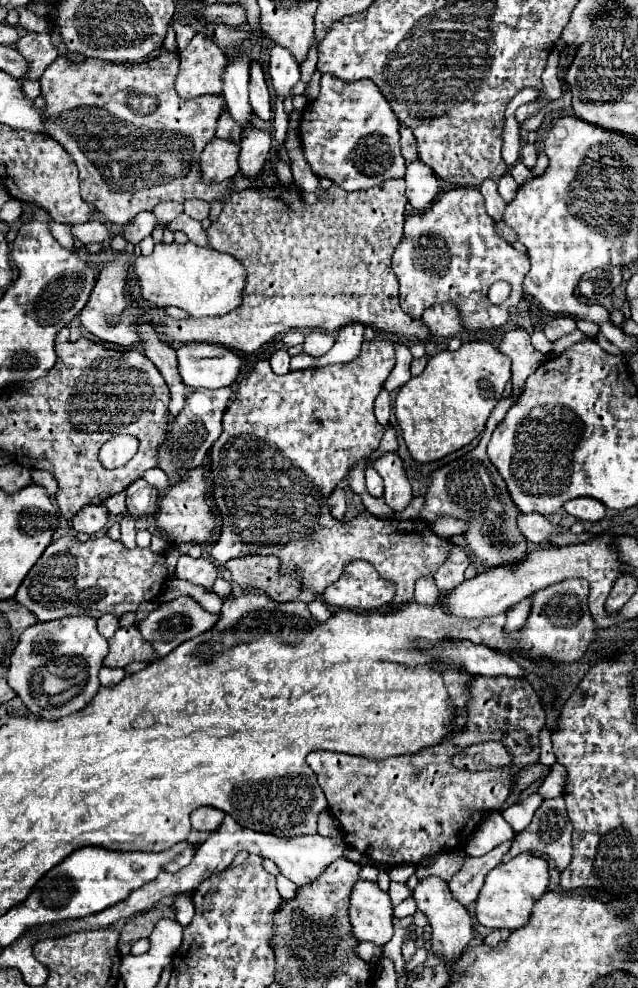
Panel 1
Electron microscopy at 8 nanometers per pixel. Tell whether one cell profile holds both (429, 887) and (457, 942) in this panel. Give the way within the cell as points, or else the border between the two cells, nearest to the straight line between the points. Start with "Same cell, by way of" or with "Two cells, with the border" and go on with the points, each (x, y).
Same cell, by way of (438, 917)

